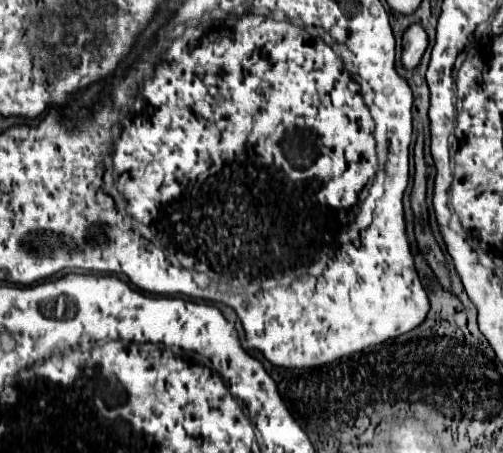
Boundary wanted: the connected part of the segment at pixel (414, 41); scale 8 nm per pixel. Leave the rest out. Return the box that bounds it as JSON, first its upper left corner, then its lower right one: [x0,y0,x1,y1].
[401,23,427,69]

